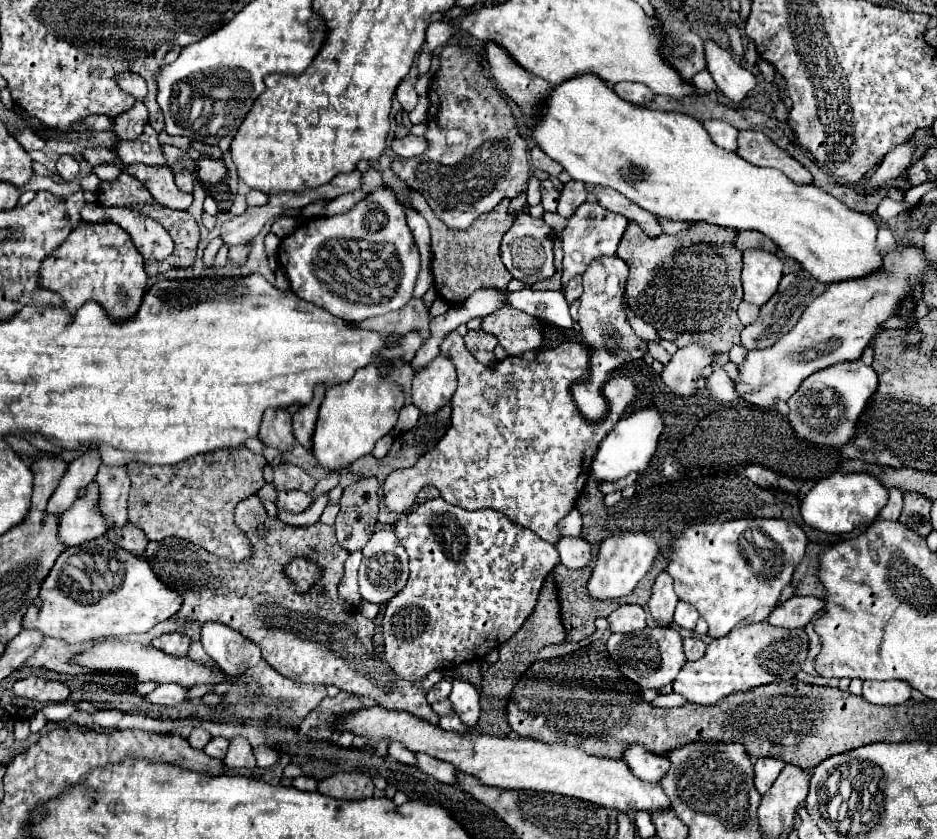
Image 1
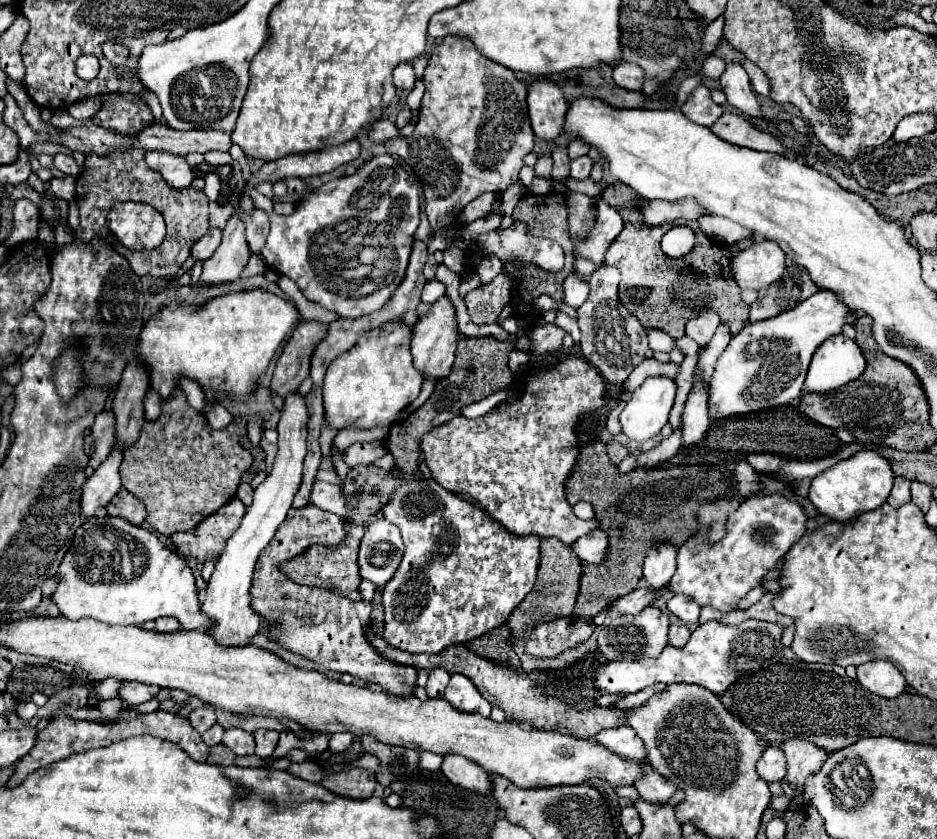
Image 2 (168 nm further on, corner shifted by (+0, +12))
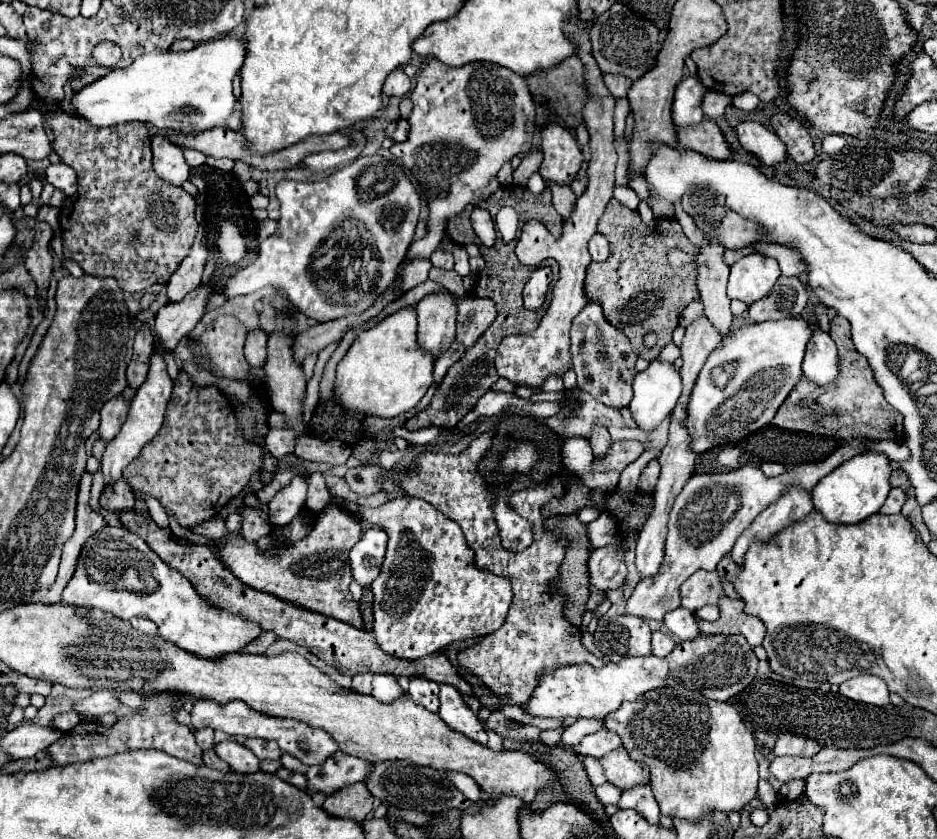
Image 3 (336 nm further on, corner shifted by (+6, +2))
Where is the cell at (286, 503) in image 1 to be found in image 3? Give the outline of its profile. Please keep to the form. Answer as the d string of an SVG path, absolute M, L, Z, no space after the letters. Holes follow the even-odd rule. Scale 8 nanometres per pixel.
M399 496L385 502L379 508L365 508L357 502L335 498L353 518L359 522L377 526L387 532L387 556L381 568L381 576L371 584L375 594L373 616L375 616L375 638L377 644L391 656L417 660L427 654L439 652L457 640L467 640L473 636L487 636L499 630L507 618L509 606L513 602L513 588L507 576L497 576L489 570L475 566L475 552L469 548L463 530L457 522L429 506L421 498Z

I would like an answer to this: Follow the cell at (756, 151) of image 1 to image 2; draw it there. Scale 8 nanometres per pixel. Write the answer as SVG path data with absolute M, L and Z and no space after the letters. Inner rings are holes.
M723 112L721 118L709 130L727 142L733 142L735 146L745 146L763 152L779 152L779 154L785 150L783 144L775 140L771 134L757 130L751 122L733 112Z

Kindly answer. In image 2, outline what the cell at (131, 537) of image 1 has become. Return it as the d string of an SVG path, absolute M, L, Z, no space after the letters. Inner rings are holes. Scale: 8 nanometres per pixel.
M121 488L119 494L107 504L107 512L111 516L121 516L121 518L125 518L137 526L141 526L145 522L145 516L147 516L143 502L139 502L139 498L135 498L125 488Z

